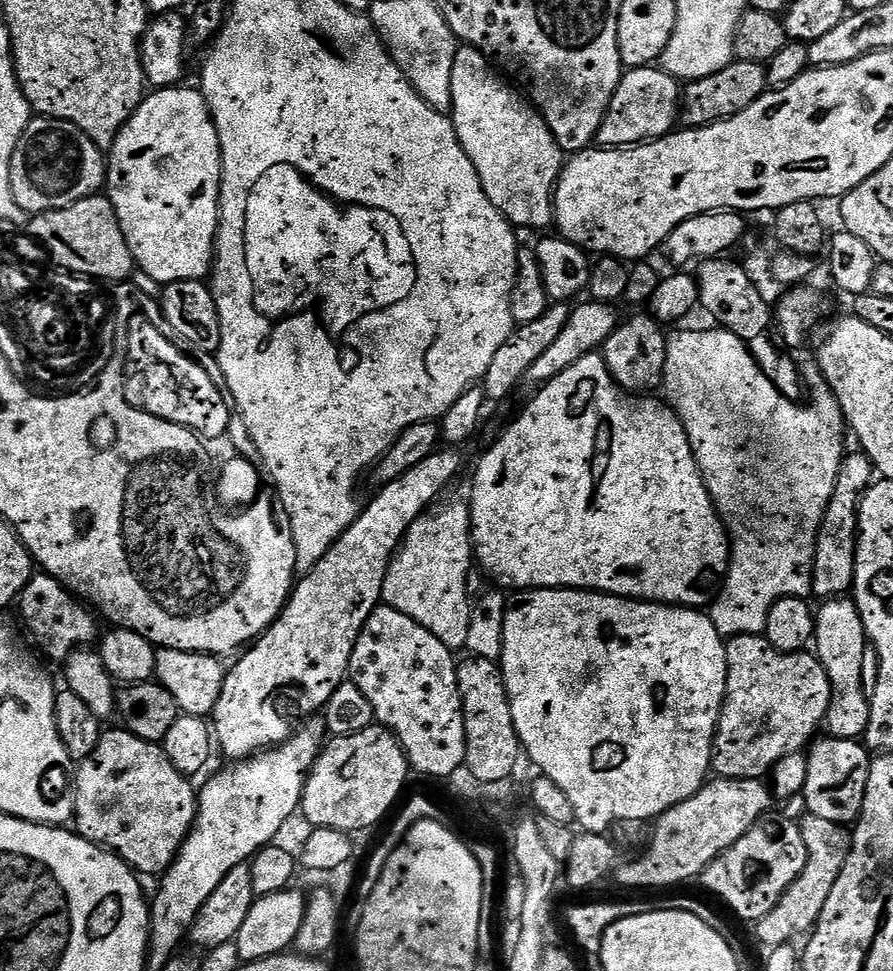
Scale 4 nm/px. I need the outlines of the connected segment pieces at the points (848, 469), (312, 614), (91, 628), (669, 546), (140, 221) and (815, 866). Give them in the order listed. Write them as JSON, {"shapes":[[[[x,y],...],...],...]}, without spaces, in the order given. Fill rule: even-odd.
{"shapes":[[[[863,451],[845,455],[840,464],[834,494],[826,506],[826,514],[820,523],[818,538],[814,546],[812,563],[812,596],[818,598],[840,598],[852,592],[854,566],[856,565],[856,531],[860,499],[866,489],[874,483],[874,469],[871,460]]],[[[452,446],[445,447],[443,450],[437,450],[430,458],[422,458],[422,462],[418,462],[418,466],[414,466],[414,470],[406,470],[406,474],[394,478],[394,482],[383,485],[383,487],[379,489],[380,493],[378,493],[369,504],[365,503],[363,507],[361,507],[360,514],[357,516],[354,523],[338,537],[334,542],[334,546],[330,546],[330,550],[318,563],[316,563],[314,570],[303,573],[303,575],[297,579],[292,590],[292,595],[288,598],[288,605],[280,612],[280,617],[269,626],[259,640],[255,641],[255,643],[243,653],[245,656],[242,657],[233,668],[231,665],[231,667],[227,669],[224,677],[224,685],[222,686],[222,694],[218,698],[218,706],[212,712],[210,720],[214,725],[215,743],[218,745],[219,751],[221,748],[221,750],[229,756],[229,761],[239,762],[241,760],[247,760],[255,756],[258,752],[265,751],[269,748],[275,748],[278,744],[285,744],[285,742],[293,736],[296,730],[303,726],[304,721],[313,719],[313,717],[325,707],[325,704],[328,703],[328,699],[338,690],[340,684],[348,680],[350,654],[354,654],[354,642],[358,642],[358,634],[362,634],[362,626],[366,626],[366,618],[370,618],[370,614],[381,603],[384,595],[386,574],[392,563],[393,556],[396,555],[404,535],[408,532],[408,527],[410,527],[419,516],[423,516],[425,512],[429,511],[429,509],[441,499],[440,491],[442,491],[443,488],[446,487],[464,468],[464,460],[456,452],[459,451]]],[[[47,574],[33,575],[18,597],[20,616],[32,636],[57,662],[68,659],[72,652],[83,649],[92,639],[95,641],[97,617],[63,584]]],[[[593,354],[584,356],[578,362],[574,362],[574,366],[570,366],[566,370],[562,370],[562,374],[558,374],[547,384],[539,389],[540,392],[528,404],[528,409],[505,430],[500,436],[500,441],[485,454],[480,460],[480,465],[476,468],[476,477],[472,480],[472,500],[470,499],[470,511],[472,514],[472,547],[474,549],[474,560],[477,565],[484,567],[484,572],[493,580],[493,585],[499,586],[501,589],[509,590],[527,590],[529,588],[578,588],[590,592],[606,592],[610,596],[623,596],[626,600],[642,600],[653,604],[667,604],[669,606],[679,606],[682,608],[703,609],[705,606],[711,605],[718,589],[723,585],[724,575],[728,572],[728,558],[730,555],[730,541],[727,532],[724,531],[723,524],[720,523],[720,517],[716,515],[716,507],[712,505],[710,494],[704,485],[704,479],[700,476],[700,467],[696,465],[696,459],[692,453],[690,442],[686,438],[686,430],[682,426],[682,422],[676,417],[675,412],[667,403],[652,400],[648,394],[632,394],[625,392],[612,375],[608,373],[608,367],[604,361],[603,355]]],[[[195,87],[158,88],[145,95],[140,105],[118,134],[106,156],[106,195],[118,214],[118,222],[122,226],[122,234],[126,234],[126,246],[130,246],[130,254],[135,267],[140,268],[152,280],[157,280],[160,286],[165,286],[183,280],[203,281],[211,273],[216,250],[216,229],[220,227],[220,175],[222,174],[222,150],[218,142],[218,130],[212,121],[208,103],[203,92]]],[[[804,814],[804,817],[799,817],[798,823],[802,842],[806,842],[806,866],[786,890],[786,894],[782,894],[778,906],[774,906],[770,914],[754,924],[757,942],[765,944],[765,949],[768,950],[791,944],[798,941],[799,936],[804,938],[811,933],[826,906],[826,898],[830,898],[830,890],[834,890],[834,882],[838,882],[838,874],[842,874],[846,854],[852,845],[849,829],[838,822],[826,822],[826,818]]]]}

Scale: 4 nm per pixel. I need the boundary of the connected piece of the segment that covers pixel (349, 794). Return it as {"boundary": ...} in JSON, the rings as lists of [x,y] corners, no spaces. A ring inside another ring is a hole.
{"boundary":[[[372,723],[368,728],[348,736],[333,735],[308,772],[304,796],[300,800],[300,812],[312,823],[313,828],[329,828],[357,834],[363,828],[374,827],[380,819],[383,821],[397,807],[401,799],[400,791],[403,790],[408,776],[410,777],[408,758],[404,755],[398,738],[384,725]]]}

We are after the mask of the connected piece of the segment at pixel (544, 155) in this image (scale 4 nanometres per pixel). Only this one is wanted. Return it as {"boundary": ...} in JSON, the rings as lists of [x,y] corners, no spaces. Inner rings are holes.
{"boundary":[[[457,47],[454,54],[454,74],[450,74],[450,90],[452,125],[456,128],[462,150],[466,150],[470,162],[474,162],[474,170],[478,170],[478,178],[482,182],[482,190],[486,190],[486,198],[490,198],[492,205],[517,229],[551,229],[554,224],[552,193],[564,168],[566,153],[558,146],[554,134],[550,134],[543,116],[489,64],[488,59],[477,48]]]}

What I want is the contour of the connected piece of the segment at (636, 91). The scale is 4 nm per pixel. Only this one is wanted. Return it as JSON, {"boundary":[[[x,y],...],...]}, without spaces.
{"boundary":[[[659,66],[627,69],[621,75],[616,93],[610,98],[595,143],[606,148],[627,148],[650,140],[660,140],[677,127],[681,112],[682,84],[676,77]]]}

